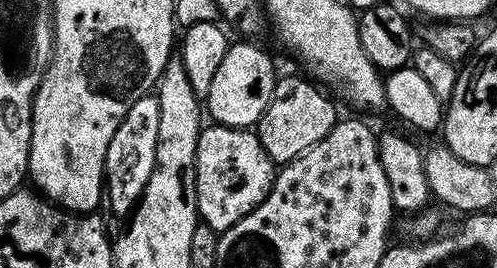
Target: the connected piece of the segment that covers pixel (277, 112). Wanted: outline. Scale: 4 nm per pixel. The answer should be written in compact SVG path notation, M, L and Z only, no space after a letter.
M281 74L277 78L270 101L260 122L254 127L256 135L262 141L262 149L266 149L276 165L294 161L306 153L306 149L318 145L318 141L322 141L322 137L326 137L326 133L330 133L338 121L336 107L327 99L329 96L311 78L300 75Z

